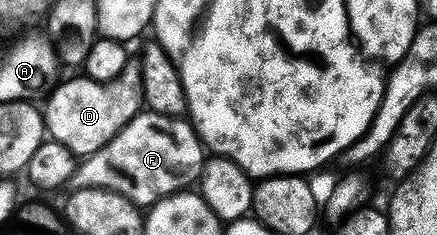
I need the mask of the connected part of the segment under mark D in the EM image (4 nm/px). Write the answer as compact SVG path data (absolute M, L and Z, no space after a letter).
M128 62L127 68L112 83L98 83L86 77L80 79L71 79L60 82L59 86L51 92L46 100L45 122L47 124L47 134L52 140L65 149L69 149L76 157L86 157L105 149L118 137L127 126L135 120L136 117L144 110L143 101L143 69L138 62Z

